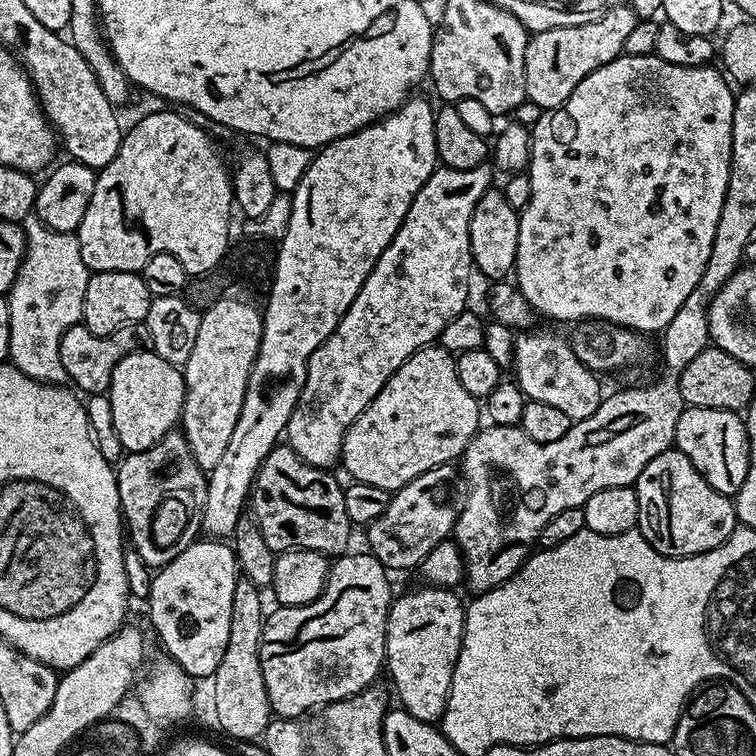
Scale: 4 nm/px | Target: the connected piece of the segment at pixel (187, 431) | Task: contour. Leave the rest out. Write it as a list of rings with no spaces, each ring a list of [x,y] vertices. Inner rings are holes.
[[[233,294],[203,309],[194,350],[184,365],[184,410],[182,431],[196,465],[205,470],[218,466],[230,434],[238,422],[253,362],[262,342],[264,317],[259,307]]]

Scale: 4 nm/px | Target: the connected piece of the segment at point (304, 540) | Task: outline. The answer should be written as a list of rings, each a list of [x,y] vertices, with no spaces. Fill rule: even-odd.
[[[277,446],[256,471],[250,493],[250,512],[266,538],[266,546],[277,554],[292,548],[320,552],[327,558],[347,553],[347,543],[354,539],[354,525],[346,514],[342,484],[326,468],[310,466],[294,449]]]

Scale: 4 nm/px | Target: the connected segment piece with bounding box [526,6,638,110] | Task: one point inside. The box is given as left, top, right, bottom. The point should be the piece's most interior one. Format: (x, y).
(556, 60)

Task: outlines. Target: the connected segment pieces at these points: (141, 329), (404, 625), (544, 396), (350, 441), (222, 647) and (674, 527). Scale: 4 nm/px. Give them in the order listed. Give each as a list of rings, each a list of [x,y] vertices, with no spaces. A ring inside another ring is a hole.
[[[81,322],[70,326],[62,334],[60,357],[62,358],[62,366],[68,375],[68,380],[81,393],[88,396],[98,396],[107,393],[108,387],[112,384],[114,366],[118,366],[118,362],[122,362],[122,358],[126,358],[126,354],[147,349],[151,342],[147,323],[144,322],[127,324],[105,336],[94,334]]]
[[[420,586],[417,592],[408,592],[405,596],[397,595],[393,599],[392,607],[388,609],[388,633],[384,647],[386,672],[392,675],[392,684],[400,695],[399,707],[427,724],[436,724],[443,717],[450,698],[456,663],[460,660],[466,604],[455,594],[451,587]]]
[[[519,331],[513,339],[514,378],[525,397],[557,407],[573,423],[590,418],[597,412],[604,397],[601,379],[578,359],[565,337],[562,339],[550,332],[536,331]]]
[[[441,346],[419,348],[414,355],[406,358],[402,366],[386,382],[386,386],[372,399],[370,406],[348,428],[344,439],[342,465],[352,475],[357,484],[382,486],[382,490],[393,493],[406,486],[414,478],[435,468],[451,465],[451,460],[459,461],[466,446],[481,431],[482,404],[471,396],[458,382],[456,356]]]
[[[220,538],[193,540],[191,546],[174,558],[174,562],[153,575],[152,589],[146,601],[148,616],[164,643],[164,652],[192,678],[211,678],[218,670],[218,662],[222,662],[222,654],[226,654],[226,638],[230,638],[230,605],[234,603],[237,579],[236,553],[232,551],[231,543]]]
[[[676,447],[667,448],[638,474],[634,485],[638,498],[638,530],[664,556],[697,556],[714,550],[738,527],[736,505],[723,496]]]

